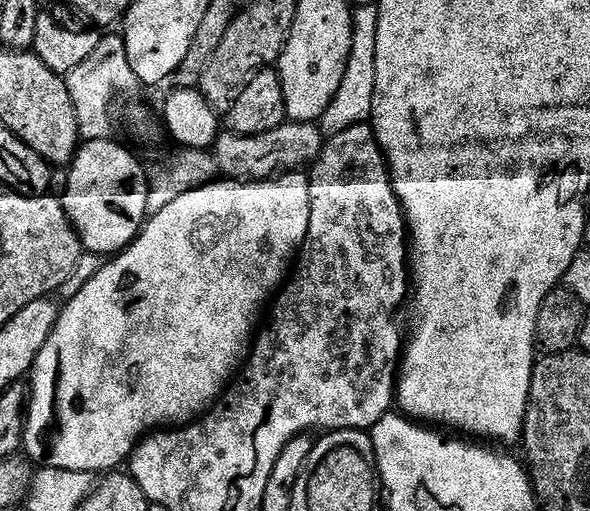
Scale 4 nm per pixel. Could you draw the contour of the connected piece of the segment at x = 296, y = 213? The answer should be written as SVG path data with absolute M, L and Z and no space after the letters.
M300 170L255 182L225 179L224 184L220 183L213 182L190 190L190 194L174 198L174 202L170 202L170 206L165 206L161 212L151 213L139 236L123 252L113 255L102 266L102 270L98 270L98 274L94 274L94 278L90 278L90 282L86 282L86 286L82 286L82 290L78 290L78 294L74 294L74 298L63 305L58 322L50 338L46 340L46 346L42 346L42 354L38 354L30 373L30 399L26 405L22 445L29 460L40 466L61 468L67 472L111 473L119 469L116 467L123 460L125 463L131 457L132 451L145 439L146 434L167 429L169 426L187 426L199 420L219 401L238 370L244 367L248 353L252 351L262 313L277 289L285 283L290 265L297 259L299 250L304 245L306 230L310 226L312 184Z

